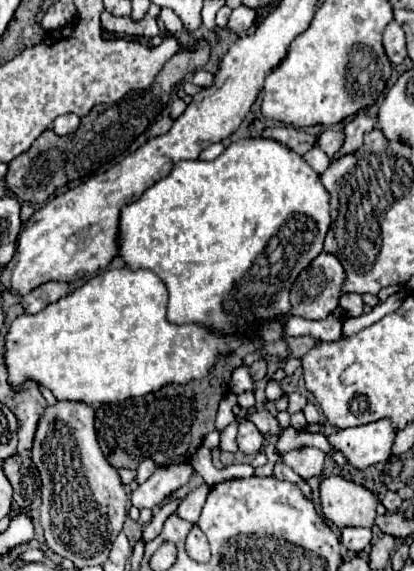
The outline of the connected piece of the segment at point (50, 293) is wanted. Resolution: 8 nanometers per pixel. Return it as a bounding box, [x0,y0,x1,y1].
[22,282,70,314]

